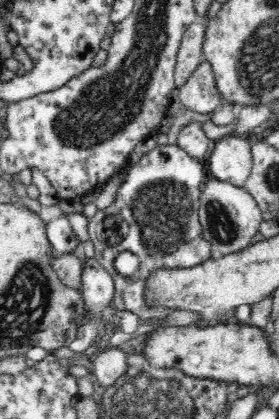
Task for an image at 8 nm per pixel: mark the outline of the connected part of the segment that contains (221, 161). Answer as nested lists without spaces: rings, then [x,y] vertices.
[[[232,135],[222,137],[204,159],[207,172],[221,181],[244,187],[252,168],[251,137]]]

